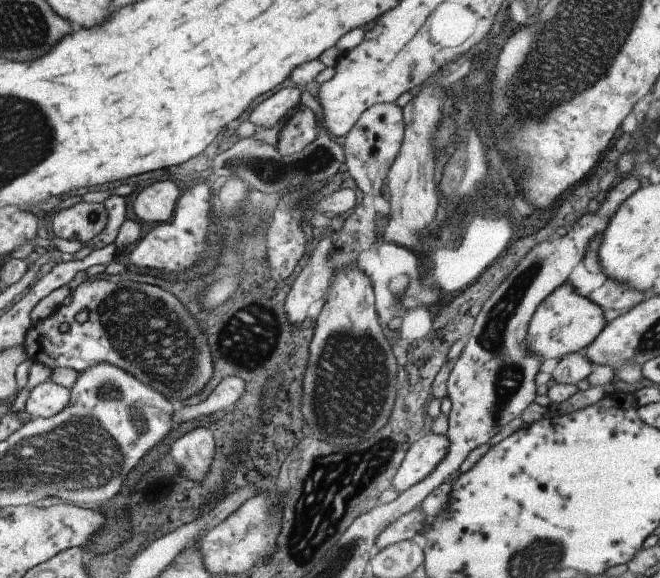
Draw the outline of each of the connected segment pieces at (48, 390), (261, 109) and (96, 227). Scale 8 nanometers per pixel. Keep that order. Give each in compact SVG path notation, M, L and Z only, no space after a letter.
M53 381L36 385L30 392L25 411L33 419L48 418L62 412L70 402L71 390Z
M286 87L260 103L250 114L249 120L258 128L271 130L289 110L300 104L301 91Z
M80 201L54 216L53 234L66 240L79 240L85 243L104 230L108 217L107 210L102 203Z

